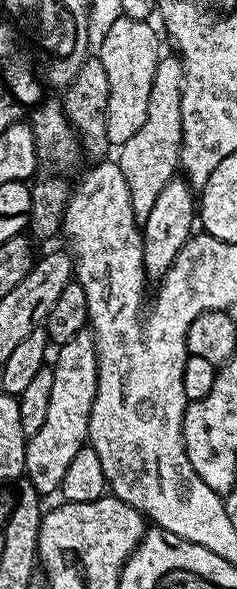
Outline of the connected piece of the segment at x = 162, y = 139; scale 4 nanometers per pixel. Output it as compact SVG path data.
M161 55L154 70L154 86L150 86L150 103L146 106L146 122L124 144L119 145L118 163L122 178L130 190L130 206L137 221L144 221L150 214L162 186L177 175L182 146L182 90L184 89L184 63L179 55Z

